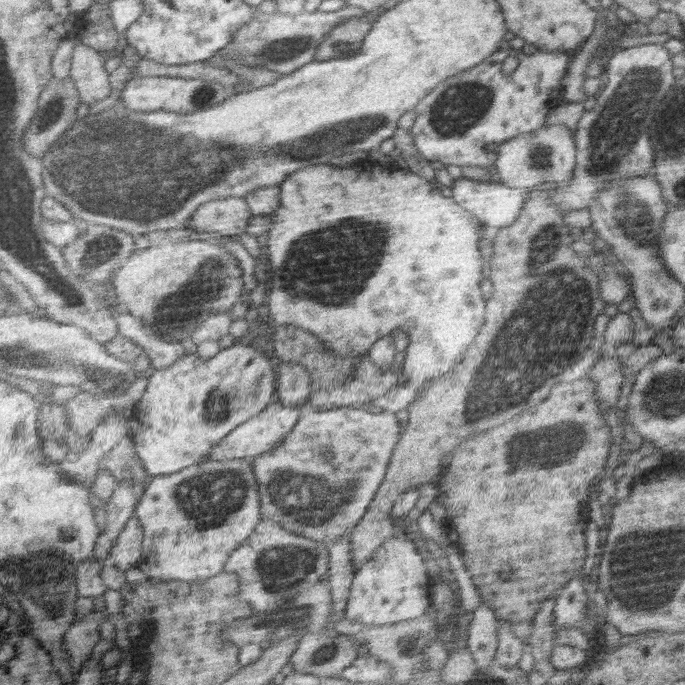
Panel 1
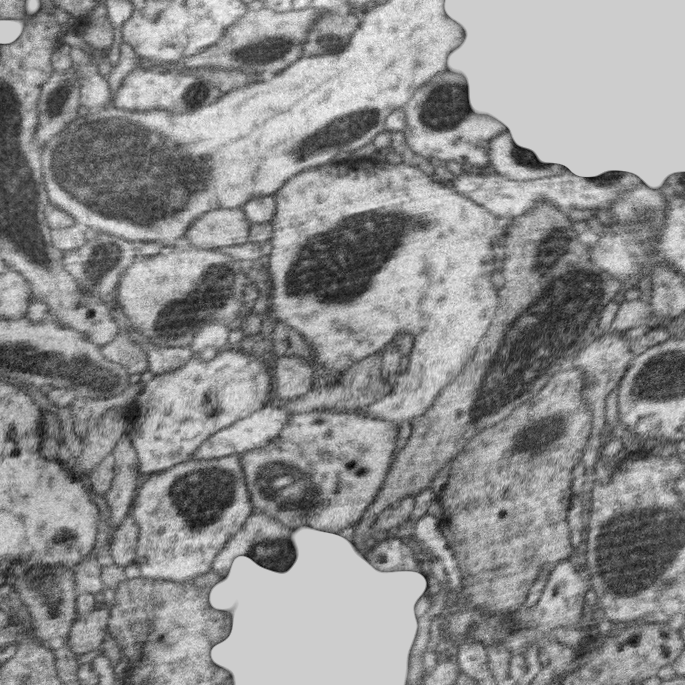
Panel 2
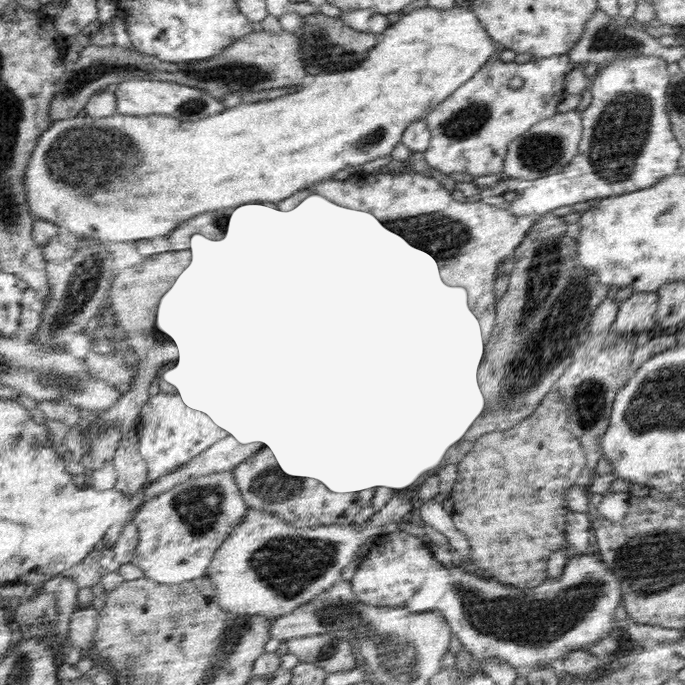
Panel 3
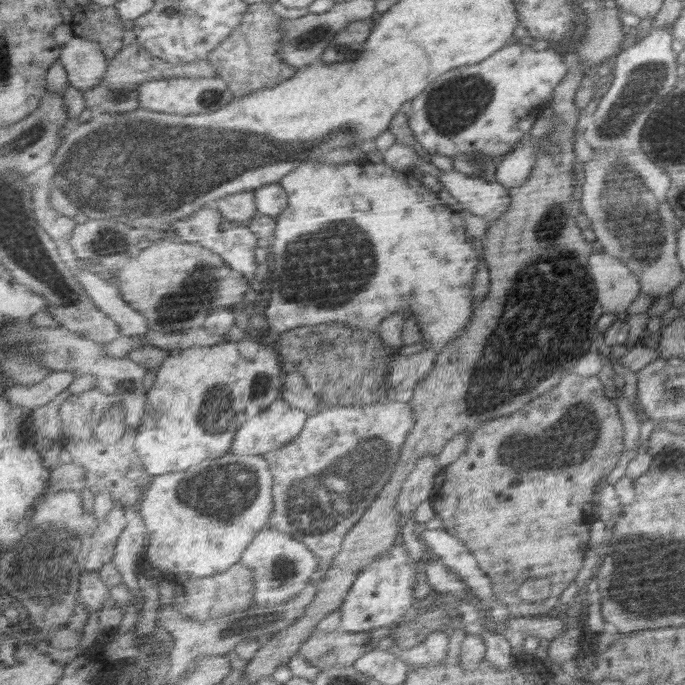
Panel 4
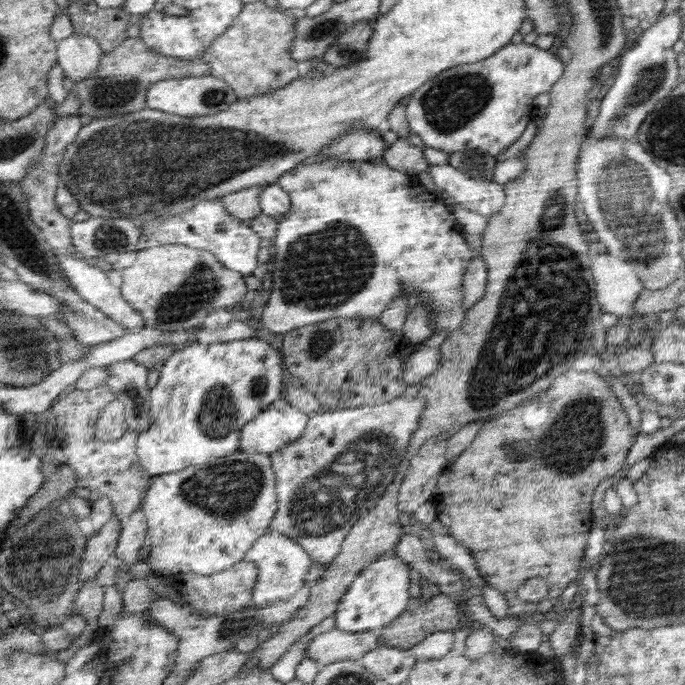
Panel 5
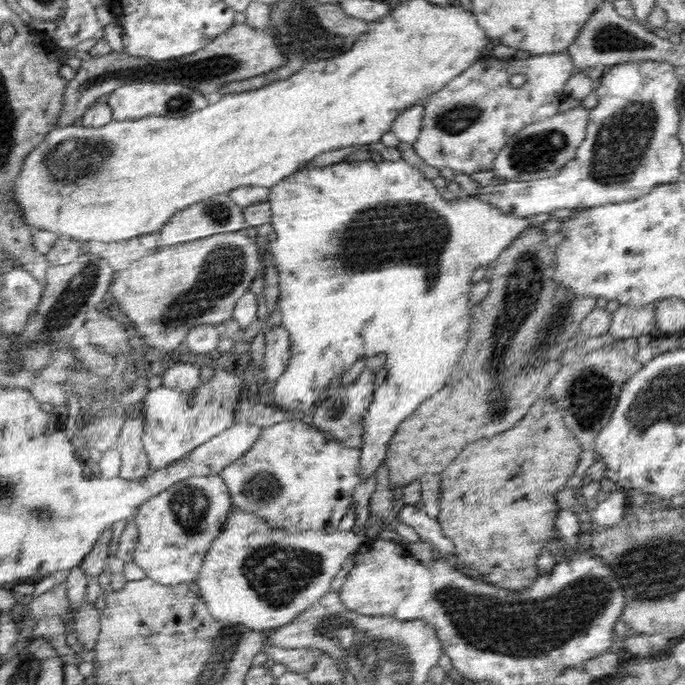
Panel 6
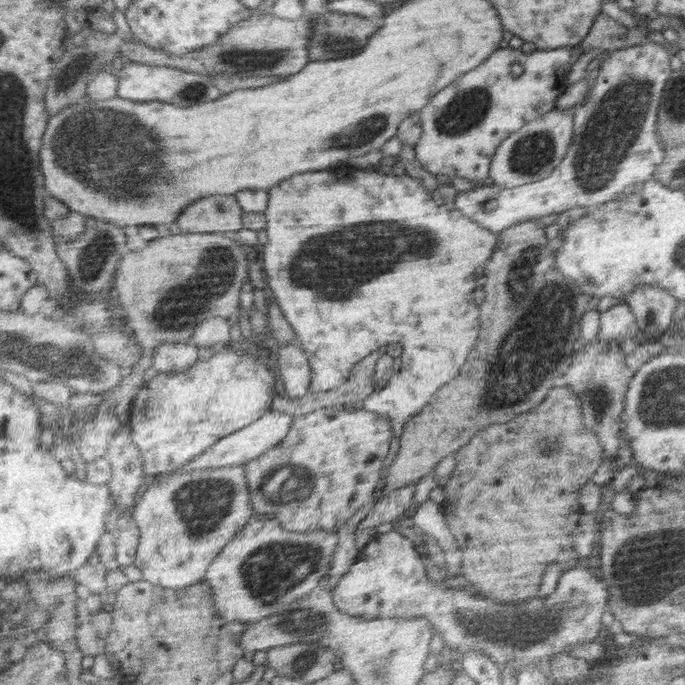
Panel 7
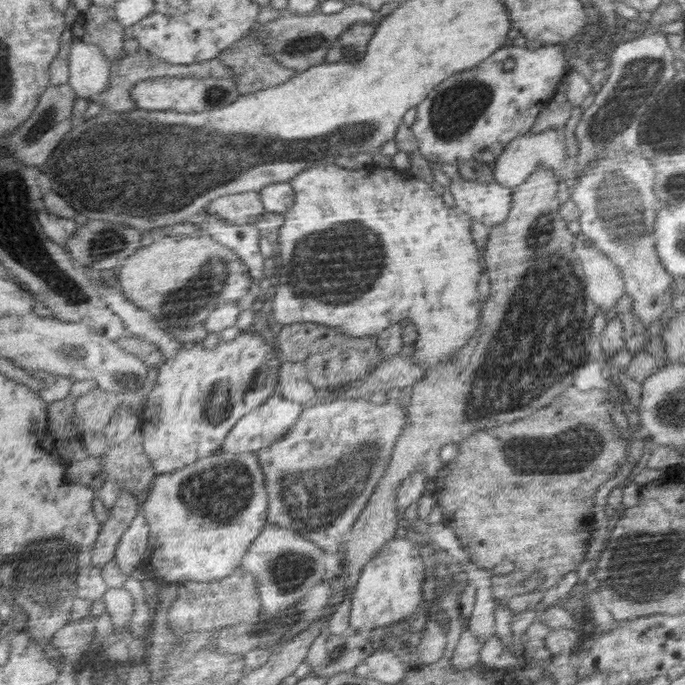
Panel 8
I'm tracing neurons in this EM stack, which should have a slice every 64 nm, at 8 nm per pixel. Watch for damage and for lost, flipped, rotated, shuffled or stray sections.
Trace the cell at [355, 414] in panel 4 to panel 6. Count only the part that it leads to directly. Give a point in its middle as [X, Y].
[299, 479]

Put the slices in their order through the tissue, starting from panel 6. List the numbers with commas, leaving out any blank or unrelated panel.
6, 3, 7, 2, 1, 8, 4, 5

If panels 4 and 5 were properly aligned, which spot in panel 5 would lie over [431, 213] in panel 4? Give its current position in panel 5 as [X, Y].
[431, 213]

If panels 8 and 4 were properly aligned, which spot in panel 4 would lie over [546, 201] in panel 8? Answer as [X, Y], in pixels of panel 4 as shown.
[554, 205]

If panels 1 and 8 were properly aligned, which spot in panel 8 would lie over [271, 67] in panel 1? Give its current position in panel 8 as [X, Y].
[280, 66]

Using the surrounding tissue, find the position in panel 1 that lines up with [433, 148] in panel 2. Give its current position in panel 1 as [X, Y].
[440, 154]

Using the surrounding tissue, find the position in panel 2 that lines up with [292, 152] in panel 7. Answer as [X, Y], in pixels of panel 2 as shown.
[291, 152]

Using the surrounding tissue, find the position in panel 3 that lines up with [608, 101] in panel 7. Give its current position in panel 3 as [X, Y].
[612, 104]

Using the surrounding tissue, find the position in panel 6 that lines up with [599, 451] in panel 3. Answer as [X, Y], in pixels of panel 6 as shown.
[603, 447]

